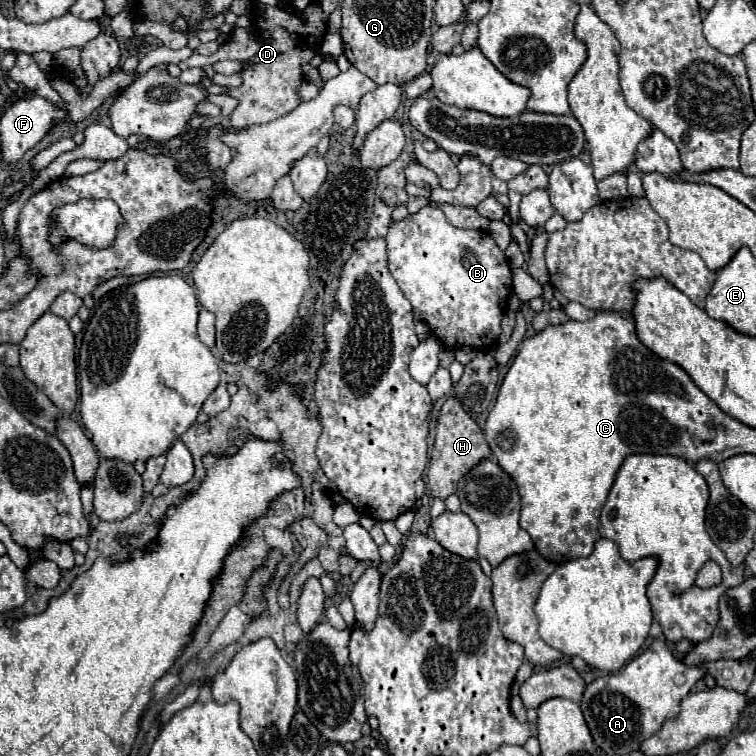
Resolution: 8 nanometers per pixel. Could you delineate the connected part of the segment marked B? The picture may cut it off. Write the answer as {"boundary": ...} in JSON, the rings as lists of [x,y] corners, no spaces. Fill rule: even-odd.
{"boundary":[[[425,206],[401,224],[403,228],[389,228],[385,238],[389,270],[411,302],[415,320],[421,318],[451,350],[459,346],[491,348],[501,334],[501,318],[513,292],[503,250],[483,230],[453,226],[437,206]]]}

